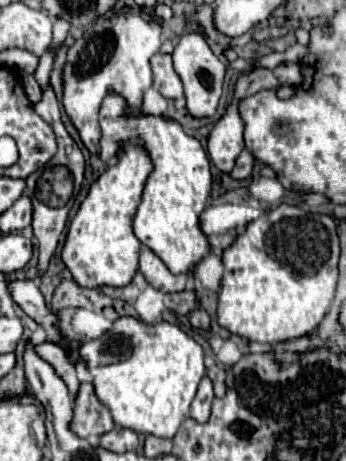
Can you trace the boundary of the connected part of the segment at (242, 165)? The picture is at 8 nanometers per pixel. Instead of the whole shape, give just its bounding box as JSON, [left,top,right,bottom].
[230,150,254,180]

